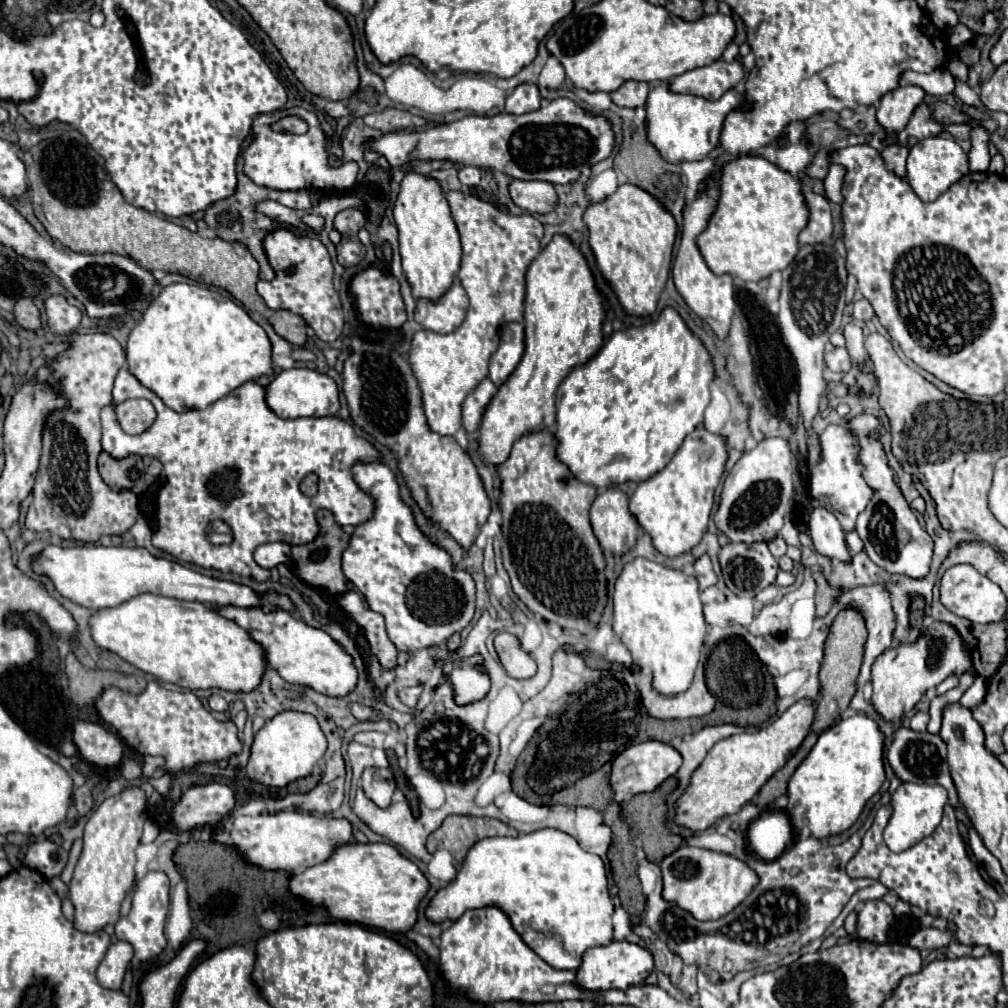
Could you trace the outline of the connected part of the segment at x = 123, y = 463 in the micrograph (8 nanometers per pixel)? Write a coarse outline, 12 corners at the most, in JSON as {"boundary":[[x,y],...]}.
{"boundary":[[140,456],[98,458],[102,480],[112,490],[130,490],[142,478]]}

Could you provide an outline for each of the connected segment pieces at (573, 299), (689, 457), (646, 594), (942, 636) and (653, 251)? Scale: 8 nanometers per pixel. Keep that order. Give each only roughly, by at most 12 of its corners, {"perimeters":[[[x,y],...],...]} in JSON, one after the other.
{"perimeters":[[[556,234],[526,272],[526,352],[482,416],[484,460],[554,426],[604,344],[606,298]],[[698,426],[630,512],[660,554],[700,542],[726,436]],[[624,564],[614,632],[668,696],[706,636],[698,580]],[[934,620],[872,664],[872,702],[902,718],[948,676],[978,678],[960,630]],[[622,184],[584,222],[596,262],[634,316],[672,266],[674,216]]]}

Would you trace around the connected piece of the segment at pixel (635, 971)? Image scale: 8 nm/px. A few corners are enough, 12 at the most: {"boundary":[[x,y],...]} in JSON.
{"boundary":[[632,942],[590,948],[576,972],[586,990],[628,988],[654,956]]}

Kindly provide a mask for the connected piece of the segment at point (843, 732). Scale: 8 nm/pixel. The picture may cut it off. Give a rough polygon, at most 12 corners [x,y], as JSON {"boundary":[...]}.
{"boundary":[[856,712],[820,734],[786,812],[822,840],[884,780],[884,732]]}

